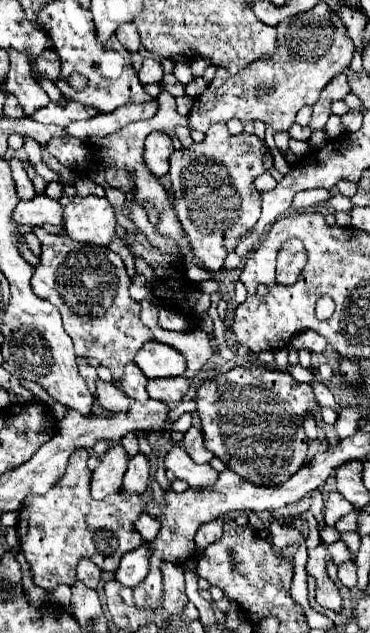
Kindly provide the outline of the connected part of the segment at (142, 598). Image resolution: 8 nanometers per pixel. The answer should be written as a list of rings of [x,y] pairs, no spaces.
[[[152,568],[144,582],[134,588],[134,598],[138,606],[148,606],[150,610],[160,608],[162,602],[162,574],[160,568]]]

